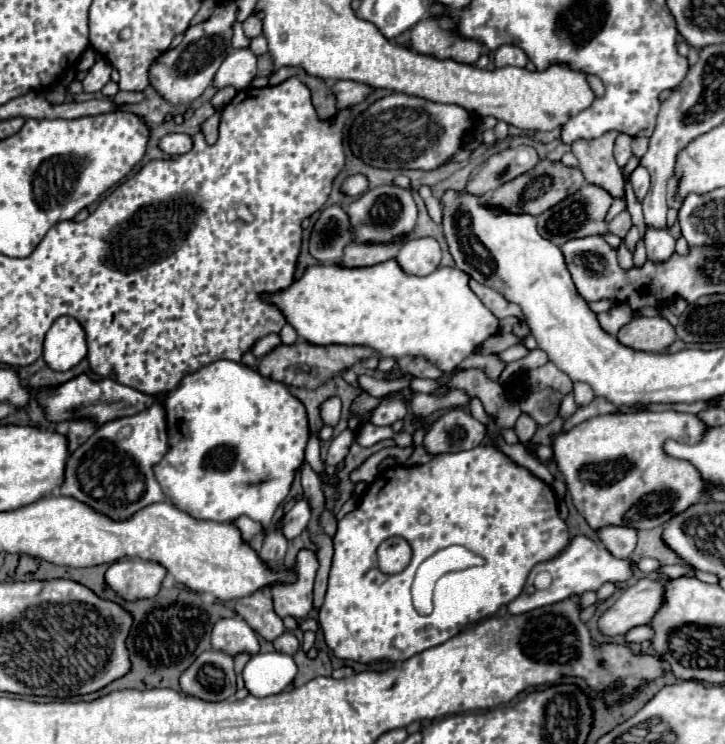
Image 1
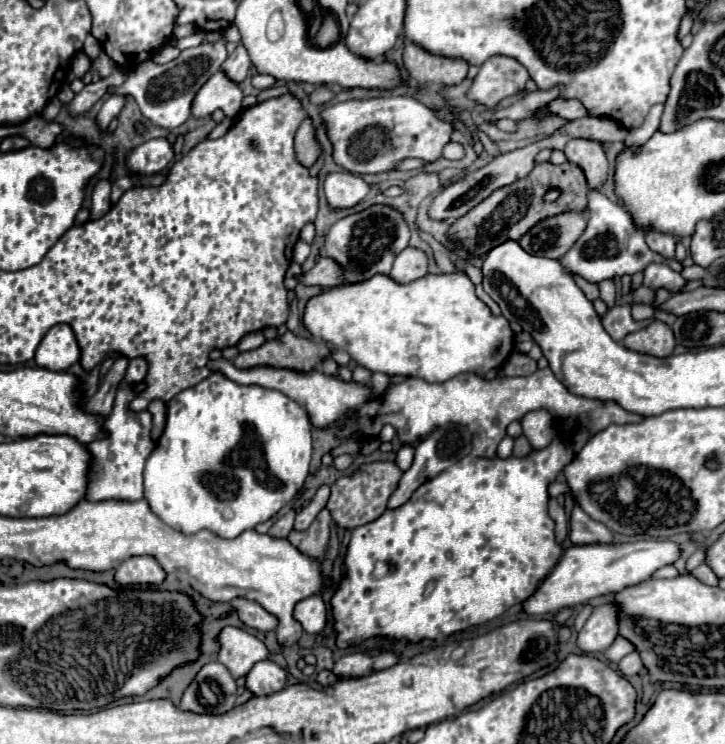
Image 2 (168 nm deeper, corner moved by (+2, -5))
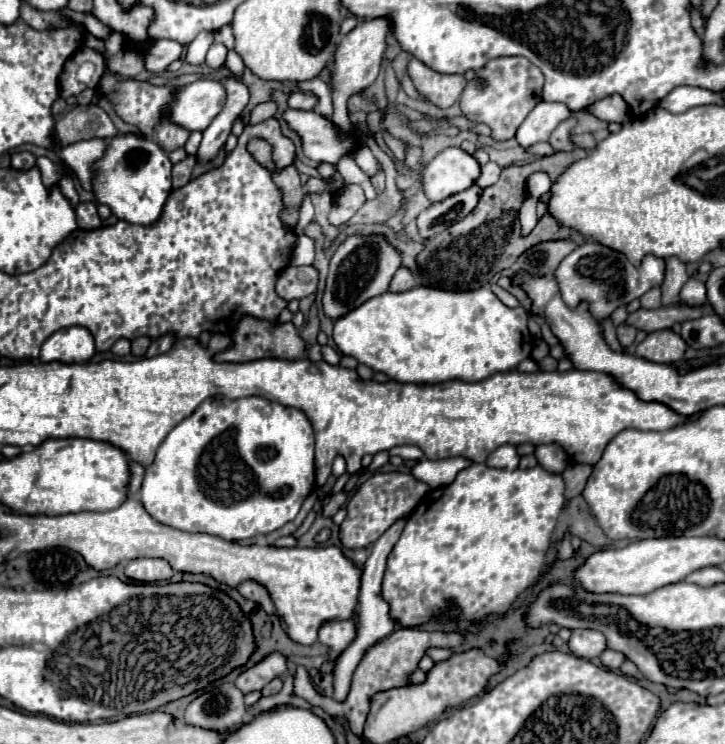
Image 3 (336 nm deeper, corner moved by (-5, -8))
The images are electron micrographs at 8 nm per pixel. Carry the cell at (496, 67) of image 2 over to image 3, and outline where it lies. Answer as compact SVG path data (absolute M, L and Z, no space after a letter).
M501 56L489 60L483 68L477 70L477 76L467 82L459 98L459 108L471 122L487 124L491 128L491 138L501 142L515 138L521 122L541 102L541 88L543 74L535 64L523 56Z

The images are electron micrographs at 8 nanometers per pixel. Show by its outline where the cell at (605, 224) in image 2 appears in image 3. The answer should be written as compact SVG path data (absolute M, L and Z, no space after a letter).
M585 242L583 246L575 248L555 270L555 280L561 290L561 298L569 308L577 308L581 302L587 302L589 314L603 322L617 310L619 306L627 306L631 300L641 298L651 286L661 286L665 278L665 262L655 256L645 256L643 264L635 268L627 258L611 248L601 244Z

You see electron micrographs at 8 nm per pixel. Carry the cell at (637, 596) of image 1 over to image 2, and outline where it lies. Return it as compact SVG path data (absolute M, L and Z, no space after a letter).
M606 601L594 609L584 629L578 633L578 647L586 653L606 651L616 637L616 607Z

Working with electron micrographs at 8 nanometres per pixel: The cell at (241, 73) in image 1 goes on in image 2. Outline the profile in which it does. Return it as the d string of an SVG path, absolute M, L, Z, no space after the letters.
M218 71L196 93L192 115L206 117L212 115L216 109L222 109L228 117L234 117L242 109L242 99L244 99L242 85L232 83L232 79L224 75L224 71Z

